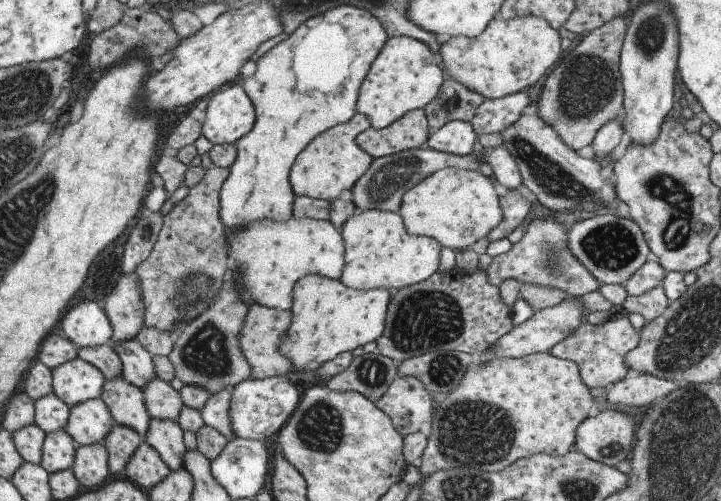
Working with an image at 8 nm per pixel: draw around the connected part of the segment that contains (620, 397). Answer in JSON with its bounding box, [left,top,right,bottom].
[606,372,679,408]

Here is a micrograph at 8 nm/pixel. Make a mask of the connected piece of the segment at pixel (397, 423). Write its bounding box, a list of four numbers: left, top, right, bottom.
[374,377,434,435]

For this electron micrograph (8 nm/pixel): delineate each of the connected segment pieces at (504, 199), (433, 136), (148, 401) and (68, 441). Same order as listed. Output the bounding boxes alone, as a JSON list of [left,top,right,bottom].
[[487,190,530,242],[426,120,476,156],[141,378,183,422],[41,428,77,474]]

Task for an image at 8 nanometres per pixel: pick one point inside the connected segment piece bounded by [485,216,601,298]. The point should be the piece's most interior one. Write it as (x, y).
(541, 257)

